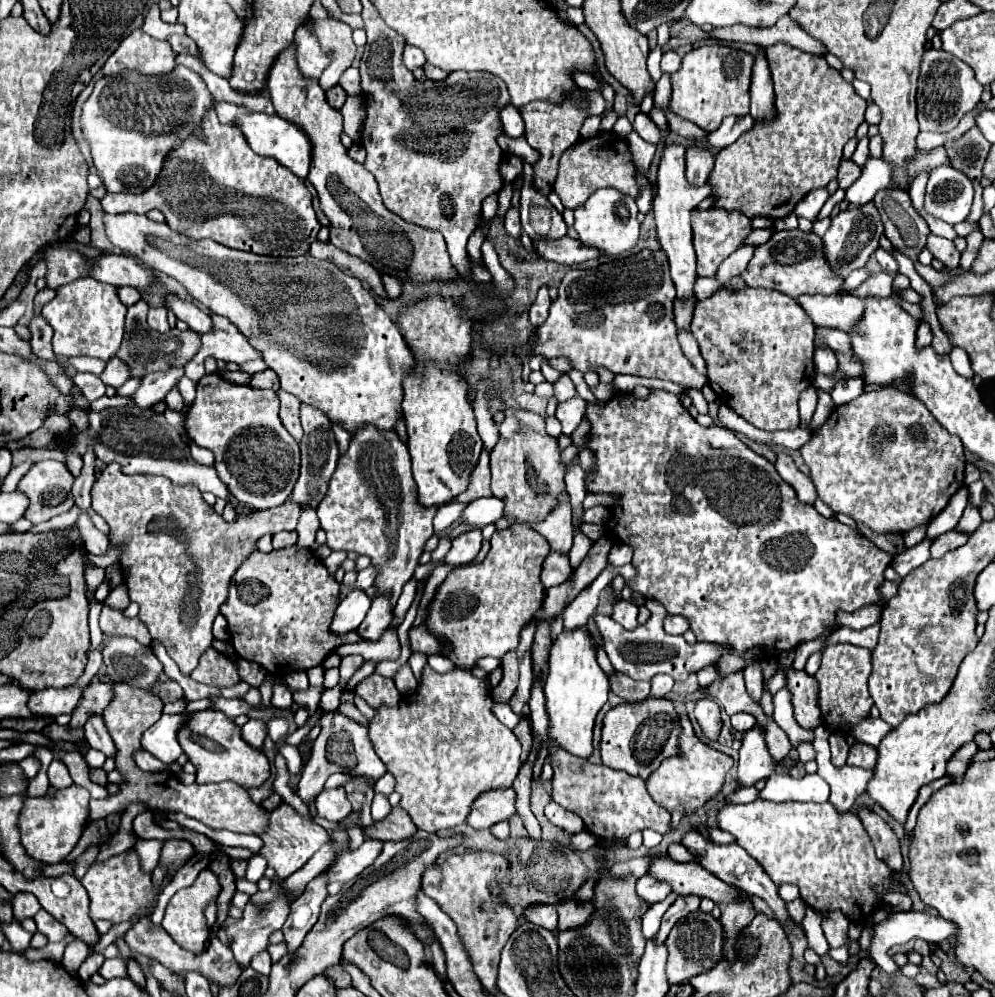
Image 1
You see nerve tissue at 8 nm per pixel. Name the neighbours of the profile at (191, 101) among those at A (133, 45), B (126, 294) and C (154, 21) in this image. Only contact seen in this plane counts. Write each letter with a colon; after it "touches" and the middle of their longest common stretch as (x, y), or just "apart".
A: touches (141, 74)
B: apart
C: apart

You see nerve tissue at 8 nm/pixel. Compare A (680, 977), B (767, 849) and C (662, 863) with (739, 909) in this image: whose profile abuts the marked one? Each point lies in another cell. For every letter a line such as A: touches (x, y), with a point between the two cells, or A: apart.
A: touches (722, 936)
B: apart
C: touches (730, 899)

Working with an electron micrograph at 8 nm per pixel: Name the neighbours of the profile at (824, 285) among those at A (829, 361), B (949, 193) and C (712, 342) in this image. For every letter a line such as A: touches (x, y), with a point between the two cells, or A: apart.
A: apart
B: apart
C: touches (774, 290)

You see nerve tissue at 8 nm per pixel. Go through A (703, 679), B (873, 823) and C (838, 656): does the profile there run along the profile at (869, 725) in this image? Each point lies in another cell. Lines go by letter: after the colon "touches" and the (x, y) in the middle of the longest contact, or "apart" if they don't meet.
A: apart
B: apart
C: touches (855, 723)

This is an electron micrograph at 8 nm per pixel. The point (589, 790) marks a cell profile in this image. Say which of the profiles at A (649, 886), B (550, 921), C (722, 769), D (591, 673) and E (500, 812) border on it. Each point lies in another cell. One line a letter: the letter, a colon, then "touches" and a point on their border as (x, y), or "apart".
A: apart
B: apart
C: touches (653, 799)
D: touches (574, 753)
E: apart

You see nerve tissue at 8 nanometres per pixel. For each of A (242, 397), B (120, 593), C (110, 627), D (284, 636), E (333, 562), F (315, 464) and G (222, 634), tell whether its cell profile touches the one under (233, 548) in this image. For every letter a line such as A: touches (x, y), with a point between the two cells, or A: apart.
A: touches (268, 508)
B: touches (127, 591)
C: touches (145, 625)
D: touches (231, 580)
E: apart
F: touches (294, 502)
G: touches (212, 625)

